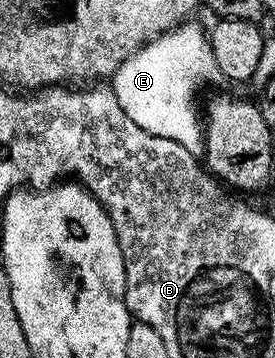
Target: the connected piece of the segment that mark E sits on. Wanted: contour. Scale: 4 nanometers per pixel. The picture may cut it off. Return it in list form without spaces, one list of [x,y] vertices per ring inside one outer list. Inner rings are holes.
[[[187,21],[179,27],[175,27],[168,34],[162,34],[160,38],[148,42],[140,50],[126,59],[118,67],[116,74],[110,81],[111,90],[120,102],[120,107],[133,122],[153,136],[172,139],[179,145],[183,145],[188,151],[197,154],[203,146],[204,135],[202,123],[194,107],[194,95],[198,89],[208,83],[220,83],[222,71],[216,65],[215,55],[211,51],[209,38],[205,28],[203,29],[195,21]]]

